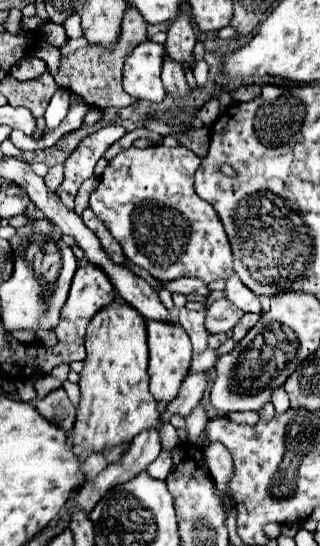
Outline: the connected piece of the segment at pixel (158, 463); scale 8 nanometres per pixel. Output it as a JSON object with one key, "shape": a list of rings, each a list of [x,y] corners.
{"shape":[[[115,298],[101,308],[87,324],[87,358],[81,372],[81,404],[77,410],[77,422],[71,432],[73,446],[91,448],[101,452],[103,446],[117,446],[119,442],[131,442],[131,438],[143,430],[159,430],[162,449],[147,473],[155,479],[165,480],[172,466],[171,452],[181,442],[176,429],[169,422],[161,422],[157,402],[149,392],[147,374],[147,326],[145,318],[131,308],[125,300]]]}

